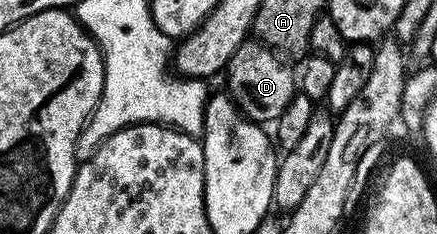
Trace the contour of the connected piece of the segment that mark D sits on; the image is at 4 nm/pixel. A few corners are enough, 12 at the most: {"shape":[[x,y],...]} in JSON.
{"shape":[[257,39],[224,70],[229,96],[251,121],[277,122],[296,73]]}

